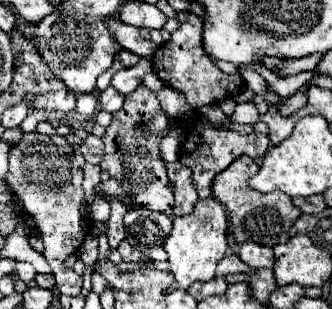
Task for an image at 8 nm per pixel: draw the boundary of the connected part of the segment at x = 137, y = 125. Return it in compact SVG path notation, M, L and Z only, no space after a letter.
M140 84L132 94L126 96L124 106L114 114L112 124L106 130L106 136L102 138L104 142L104 160L102 160L102 170L110 174L110 178L116 178L122 182L124 194L130 198L132 206L126 206L120 198L112 196L110 198L110 218L108 218L108 244L110 248L118 248L118 244L124 240L126 230L122 224L124 214L130 208L148 208L148 210L158 210L170 214L174 210L174 194L170 190L170 180L168 180L168 168L166 162L160 156L160 142L162 136L168 130L168 118L160 108L160 102L152 90L148 90L144 84Z

